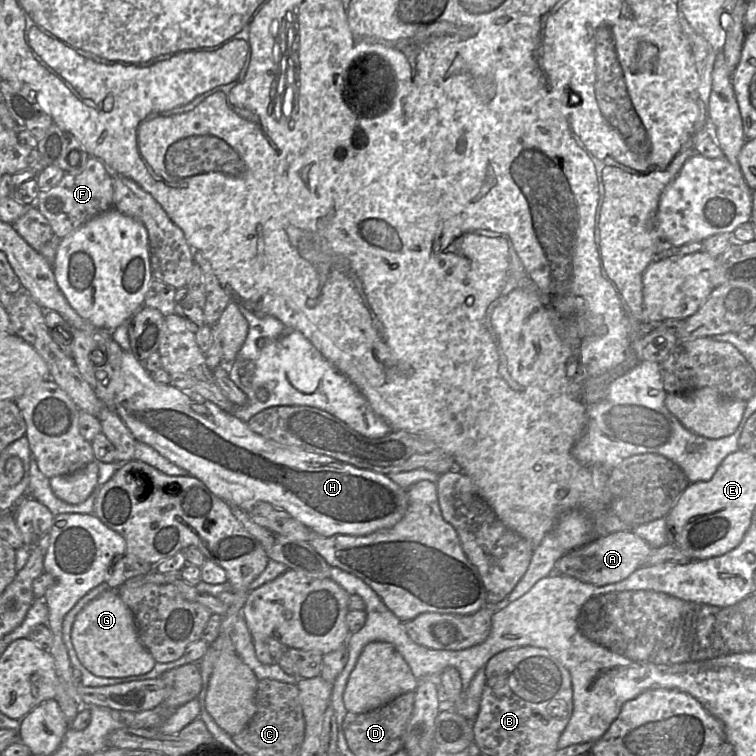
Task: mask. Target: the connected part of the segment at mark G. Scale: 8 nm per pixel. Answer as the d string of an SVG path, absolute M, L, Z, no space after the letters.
M115 588L91 600L75 617L71 640L80 662L92 674L124 678L150 672L156 661L141 643L134 616Z

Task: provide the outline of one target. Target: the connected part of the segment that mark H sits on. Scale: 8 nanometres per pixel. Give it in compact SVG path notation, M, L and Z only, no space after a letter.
M123 351L121 371L124 387L115 397L115 412L137 442L149 445L185 469L231 507L247 511L258 502L266 502L286 511L313 533L324 537L338 534L365 536L393 527L405 515L408 505L406 490L387 475L264 438L250 430L246 422L198 394L189 394L171 384L156 382L145 368L144 361L138 361L132 352Z

